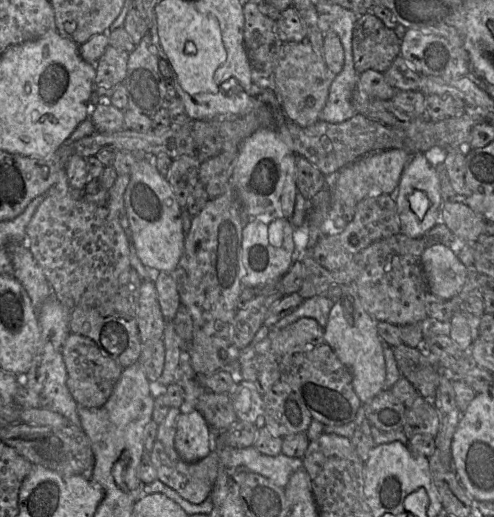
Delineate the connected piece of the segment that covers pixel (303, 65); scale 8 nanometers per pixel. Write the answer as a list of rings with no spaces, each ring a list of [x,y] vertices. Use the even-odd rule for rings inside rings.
[[[307,41],[284,43],[274,72],[274,86],[280,94],[287,117],[301,127],[319,120],[328,99],[333,75]]]

